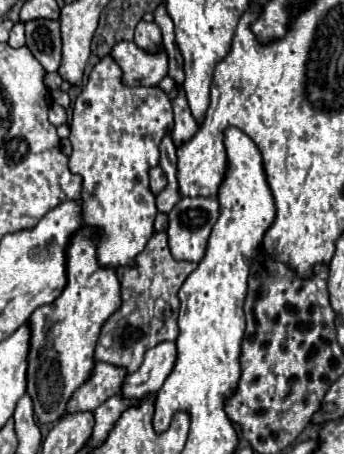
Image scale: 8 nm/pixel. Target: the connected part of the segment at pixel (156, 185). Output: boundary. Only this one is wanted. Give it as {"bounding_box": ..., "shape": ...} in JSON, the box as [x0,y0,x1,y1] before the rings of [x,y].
{"bounding_box":[150,165,168,195],"shape":[[[160,165],[152,167],[150,169],[150,189],[152,189],[152,193],[158,195],[166,185],[168,185],[168,181],[166,181],[166,173],[162,171],[162,167]]]}

